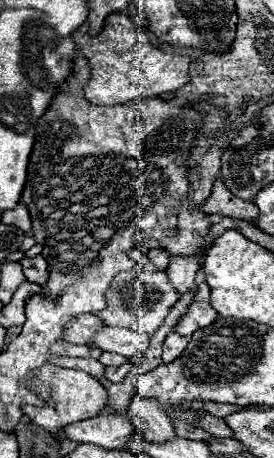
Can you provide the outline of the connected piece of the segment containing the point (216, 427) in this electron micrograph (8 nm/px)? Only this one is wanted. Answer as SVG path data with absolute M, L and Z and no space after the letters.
M211 415L202 417L200 422L197 424L197 427L209 432L215 437L233 437L231 429L227 426L224 420Z

